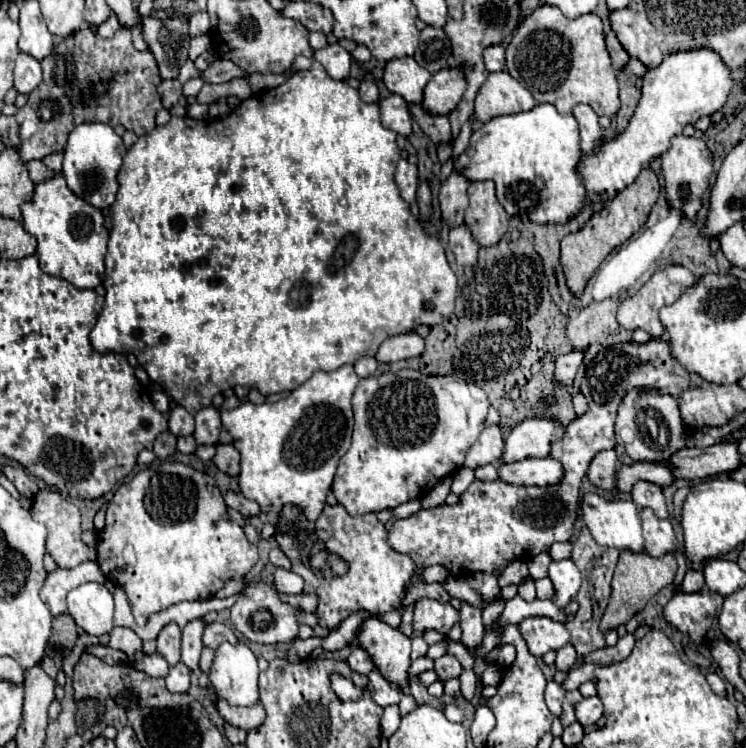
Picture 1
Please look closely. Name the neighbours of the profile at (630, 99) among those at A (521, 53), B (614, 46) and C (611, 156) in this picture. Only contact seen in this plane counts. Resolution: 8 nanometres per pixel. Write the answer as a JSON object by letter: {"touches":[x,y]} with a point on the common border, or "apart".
{"A":{"touches":[618,93]},"B":{"touches":[625,65]},"C":{"touches":[637,104]}}

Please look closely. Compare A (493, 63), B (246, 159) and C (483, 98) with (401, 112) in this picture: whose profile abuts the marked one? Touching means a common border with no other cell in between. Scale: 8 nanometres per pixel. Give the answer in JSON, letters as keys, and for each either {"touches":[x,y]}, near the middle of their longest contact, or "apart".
{"A":"apart","B":{"touches":[382,123]},"C":"apart"}

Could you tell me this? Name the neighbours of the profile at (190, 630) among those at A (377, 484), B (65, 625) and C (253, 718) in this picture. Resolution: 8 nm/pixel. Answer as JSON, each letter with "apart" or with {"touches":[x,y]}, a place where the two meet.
{"A":"apart","B":"apart","C":"apart"}

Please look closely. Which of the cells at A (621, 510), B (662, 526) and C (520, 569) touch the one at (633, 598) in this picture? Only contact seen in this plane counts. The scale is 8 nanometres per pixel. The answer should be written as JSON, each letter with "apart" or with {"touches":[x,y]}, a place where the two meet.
{"A":{"touches":[632,551]},"B":{"touches":[658,557]},"C":"apart"}

